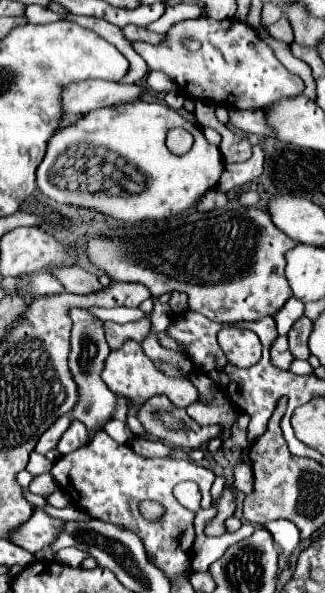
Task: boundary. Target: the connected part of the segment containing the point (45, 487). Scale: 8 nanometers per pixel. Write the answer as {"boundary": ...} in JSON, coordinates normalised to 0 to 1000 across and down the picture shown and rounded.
{"boundary":[[[138,798],[138,801],[114,801],[95,818],[89,818],[89,828],[108,831],[108,835],[126,835],[126,838],[145,838],[157,835],[163,828],[175,828],[182,818],[169,818],[169,808],[157,798]]]}

